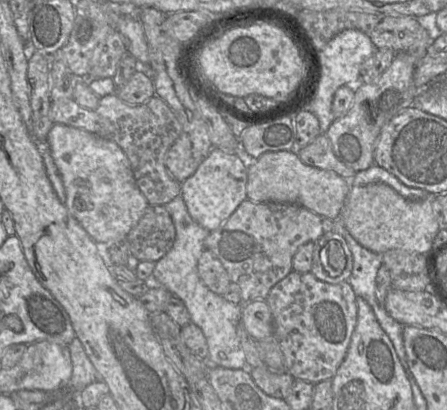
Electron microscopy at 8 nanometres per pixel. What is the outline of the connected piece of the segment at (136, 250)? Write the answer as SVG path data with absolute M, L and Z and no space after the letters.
M148 205L127 235L129 253L139 261L157 262L172 247L176 231L163 205Z

